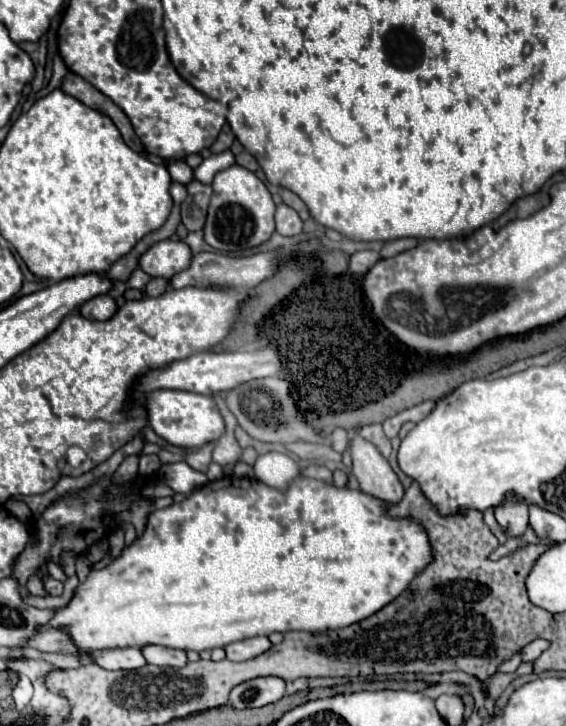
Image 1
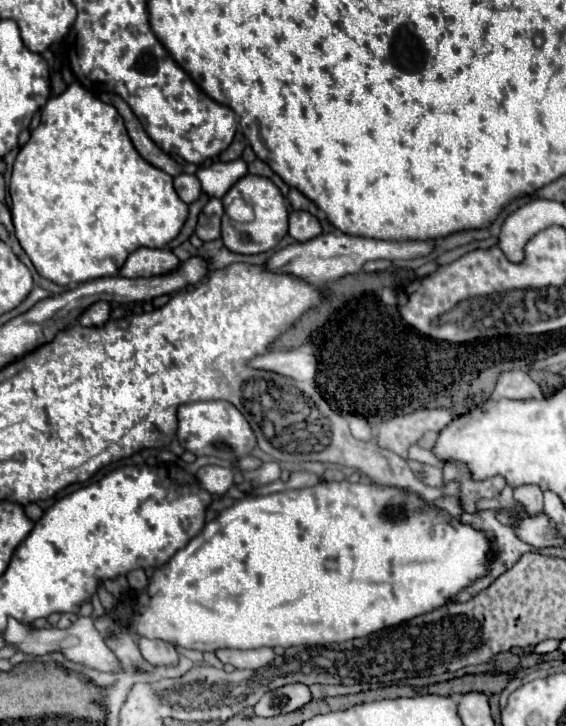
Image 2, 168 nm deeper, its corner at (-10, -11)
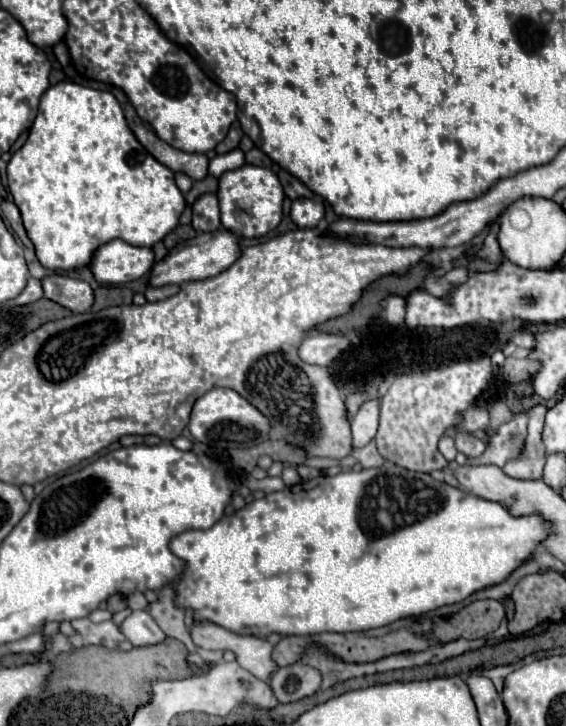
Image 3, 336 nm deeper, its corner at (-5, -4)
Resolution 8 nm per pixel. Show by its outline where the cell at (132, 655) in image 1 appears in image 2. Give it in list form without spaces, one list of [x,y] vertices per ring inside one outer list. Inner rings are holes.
[[[80,616],[70,628],[60,630],[60,628],[48,628],[48,630],[34,630],[32,626],[24,626],[24,624],[16,624],[16,620],[8,620],[8,632],[4,632],[4,638],[16,646],[18,650],[26,652],[26,654],[48,654],[54,650],[64,652],[70,660],[74,662],[82,662],[84,666],[96,668],[96,670],[104,670],[104,672],[114,672],[118,670],[118,660],[116,656],[110,652],[110,648],[104,644],[102,634],[94,628],[92,618],[84,618]]]

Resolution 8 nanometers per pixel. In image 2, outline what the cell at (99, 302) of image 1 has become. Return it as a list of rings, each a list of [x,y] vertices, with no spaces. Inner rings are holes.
[[[98,300],[80,314],[80,324],[82,326],[100,326],[108,318],[110,318],[110,304],[104,300]]]

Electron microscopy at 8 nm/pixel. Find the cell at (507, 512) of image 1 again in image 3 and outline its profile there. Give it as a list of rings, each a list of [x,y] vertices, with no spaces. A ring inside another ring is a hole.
[[[537,403],[529,411],[529,435],[527,435],[525,451],[515,461],[509,461],[503,467],[503,473],[507,473],[509,477],[519,477],[527,481],[541,479],[543,465],[545,465],[545,447],[541,443],[541,429],[543,429],[545,413],[547,413],[547,407],[541,403]]]

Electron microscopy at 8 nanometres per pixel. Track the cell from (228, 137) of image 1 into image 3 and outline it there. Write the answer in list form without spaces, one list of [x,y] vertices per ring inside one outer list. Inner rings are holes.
[[[235,121],[233,125],[231,125],[231,129],[229,129],[229,133],[227,133],[227,137],[215,147],[215,153],[227,153],[227,151],[233,151],[233,149],[237,149],[237,145],[239,145],[239,141],[241,141],[241,137],[243,137],[243,131],[241,131],[241,127],[239,127],[239,123]]]

